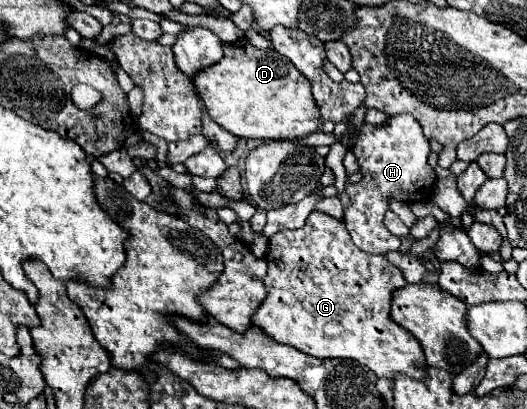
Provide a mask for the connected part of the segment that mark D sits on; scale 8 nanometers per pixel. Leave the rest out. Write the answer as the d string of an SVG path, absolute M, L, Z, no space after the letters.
M241 38L237 48L225 48L219 64L203 68L193 80L203 110L227 132L249 140L303 138L319 128L319 110L307 78L273 48L259 50Z

